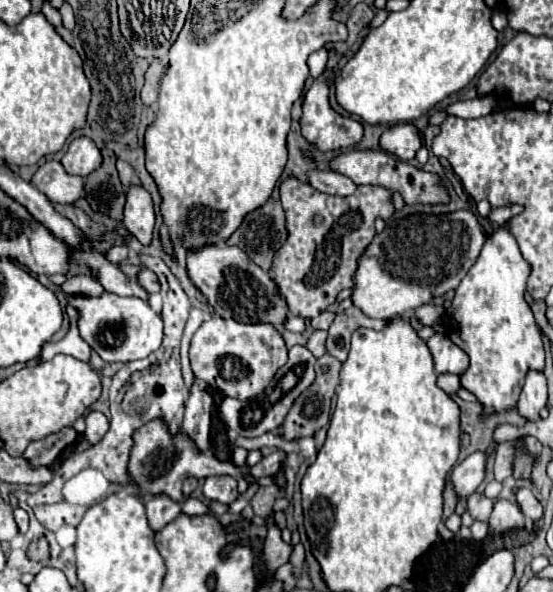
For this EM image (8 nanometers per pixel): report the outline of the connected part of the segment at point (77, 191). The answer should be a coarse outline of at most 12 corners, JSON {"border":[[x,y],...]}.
{"border":[[60,162],[42,164],[32,184],[52,202],[72,204],[84,180],[62,170]]}

